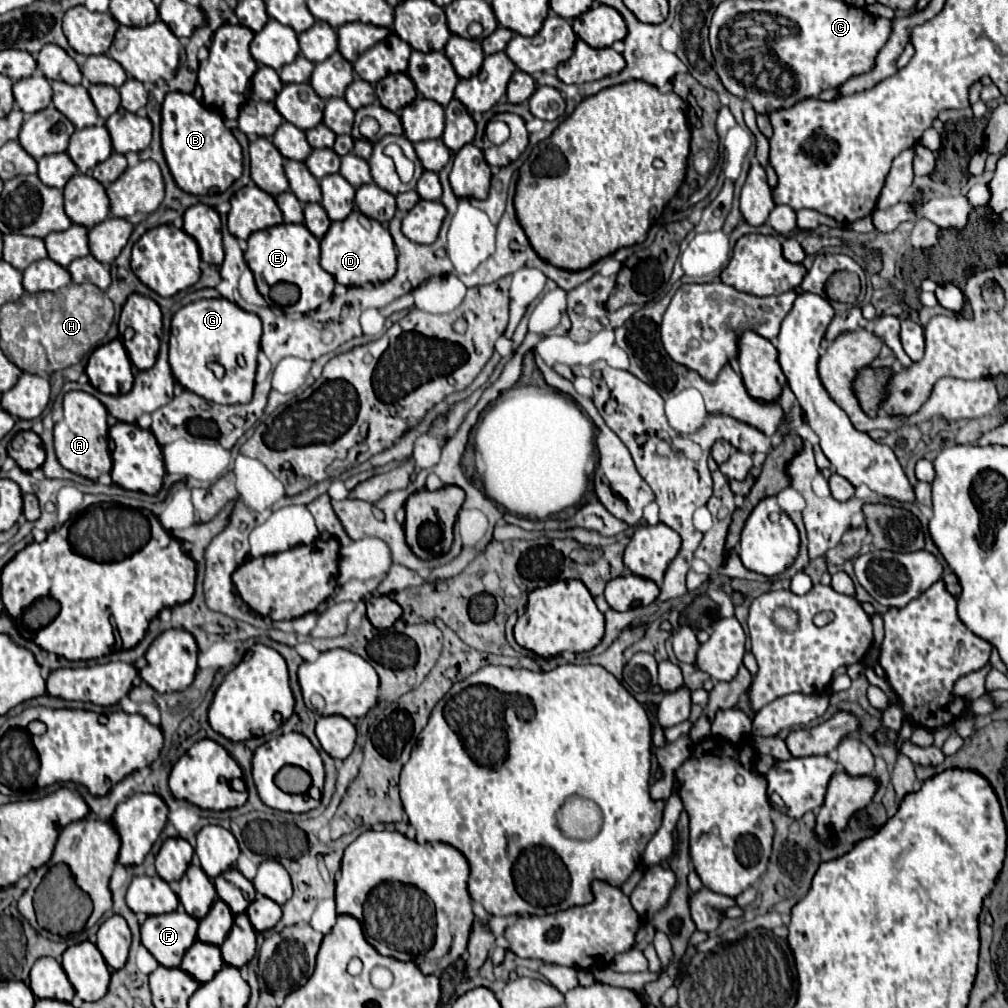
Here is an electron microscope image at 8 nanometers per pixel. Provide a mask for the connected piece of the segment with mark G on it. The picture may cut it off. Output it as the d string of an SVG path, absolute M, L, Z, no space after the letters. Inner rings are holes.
M199 299L181 307L171 321L169 363L175 379L189 391L213 403L249 403L257 371L257 355L261 349L261 319L255 313L241 309L237 303L219 299ZM237 355L243 355L247 365L237 365ZM209 361L219 361L225 367L225 377L217 379L209 369Z

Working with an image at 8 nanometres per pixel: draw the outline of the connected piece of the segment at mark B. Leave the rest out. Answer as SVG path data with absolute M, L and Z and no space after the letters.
M169 93L161 107L161 143L175 183L193 195L217 195L227 191L243 171L241 145L223 125L215 109L207 109L193 95Z

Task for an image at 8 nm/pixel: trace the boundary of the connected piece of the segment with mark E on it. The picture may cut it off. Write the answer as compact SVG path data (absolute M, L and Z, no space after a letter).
M281 223L253 233L247 243L249 247L245 251L245 261L253 271L257 289L263 297L267 297L269 289L279 281L295 283L299 287L299 301L291 307L285 307L285 313L307 313L331 299L335 289L335 277L319 265L319 241L317 237L313 237L313 233L309 233L309 229L305 229L305 225Z

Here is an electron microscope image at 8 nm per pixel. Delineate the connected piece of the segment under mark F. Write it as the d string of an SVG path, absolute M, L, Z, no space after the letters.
M183 909L165 915L149 915L147 921L141 925L141 941L163 967L179 967L185 951L197 941L197 925L197 919L187 915Z

